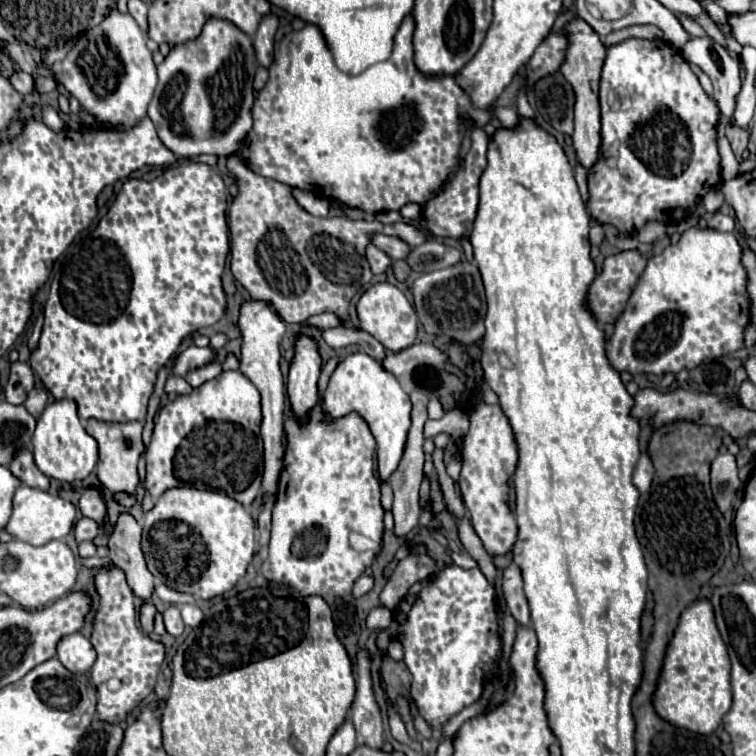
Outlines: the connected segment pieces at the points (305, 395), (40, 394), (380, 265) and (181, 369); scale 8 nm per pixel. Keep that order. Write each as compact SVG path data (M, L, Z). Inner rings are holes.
M295 337L295 355L289 367L287 395L291 409L299 421L307 419L307 411L317 403L317 379L323 359L319 355L319 343L313 337Z
M41 387L31 389L23 405L25 405L25 409L27 409L35 419L37 419L37 417L41 415L41 411L45 409L45 405L47 405L47 391L41 389Z
M369 243L369 247L367 247L367 261L375 275L385 273L385 269L391 265L391 259L381 249L377 249L373 243Z
M187 347L183 353L179 353L173 361L173 375L179 375L179 377L185 377L187 371L193 371L195 367L201 367L201 365L207 365L209 361L215 361L215 351L209 349L209 347Z

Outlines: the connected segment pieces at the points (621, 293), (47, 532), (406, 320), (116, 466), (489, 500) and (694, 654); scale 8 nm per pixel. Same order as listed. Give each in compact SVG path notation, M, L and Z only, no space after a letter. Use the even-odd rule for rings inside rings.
M627 249L617 255L605 257L603 269L589 285L589 295L587 295L587 307L595 315L597 321L615 323L619 319L619 315L625 309L625 303L629 301L629 295L633 293L633 287L637 285L637 279L645 267L647 267L647 259L637 249Z
M21 485L13 495L13 515L7 523L7 533L29 545L45 545L53 539L63 539L73 529L73 523L75 507L69 501L61 499L59 495L51 495L47 491Z
M375 283L371 285L357 301L357 317L361 321L361 329L371 333L387 351L403 351L413 345L417 335L417 315L411 301L391 283Z
M89 419L85 431L99 443L99 461L97 461L97 477L101 481L103 487L107 487L113 493L119 491L127 491L127 493L135 493L137 485L139 485L139 475L137 475L137 459L139 455L145 451L143 441L141 441L141 431L143 425L137 421L129 421L129 423L101 423L97 419ZM111 427L117 427L121 431L121 435L107 435L107 431Z
M479 401L469 411L471 429L463 439L463 469L459 477L459 489L465 507L471 513L471 525L479 535L483 547L491 555L503 555L513 549L517 541L517 523L507 505L509 479L517 467L517 445L513 439L511 425L499 405L487 405Z
M697 601L689 605L675 627L675 633L667 645L657 689L653 693L653 707L657 715L675 727L685 727L693 733L709 735L721 723L725 711L731 707L729 687L729 655L727 647L715 625L711 603Z

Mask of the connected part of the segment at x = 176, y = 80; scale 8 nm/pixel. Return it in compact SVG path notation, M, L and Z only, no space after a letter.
M207 19L201 35L189 43L173 45L169 55L157 65L157 89L149 103L149 117L159 133L159 139L181 157L195 155L233 155L239 151L245 135L253 127L253 75L255 75L255 51L253 39L245 35L235 23L227 19Z

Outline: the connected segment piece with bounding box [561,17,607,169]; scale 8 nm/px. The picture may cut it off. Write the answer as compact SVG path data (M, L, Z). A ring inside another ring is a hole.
M573 17L565 27L565 35L569 35L569 51L565 51L565 63L561 63L563 77L573 85L575 91L575 133L573 133L573 147L577 159L589 169L599 159L599 143L601 143L601 111L599 111L599 77L601 67L605 61L607 47L601 43L599 35L581 19Z

